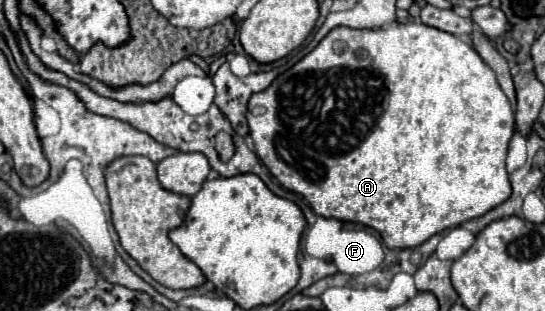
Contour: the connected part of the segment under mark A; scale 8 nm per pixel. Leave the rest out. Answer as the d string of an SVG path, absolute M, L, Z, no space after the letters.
M396 23L386 29L382 27L364 31L334 29L334 33L328 33L322 39L322 45L318 45L318 49L310 51L292 69L278 75L268 89L264 89L262 93L254 93L248 103L246 117L258 159L270 169L270 173L278 179L282 187L304 195L310 201L314 213L320 217L360 223L378 231L382 243L390 249L418 247L436 233L484 215L486 211L502 205L512 195L506 171L506 155L508 143L514 135L514 111L508 97L502 93L494 71L482 61L472 45L460 41L456 35L428 27L424 23Z

